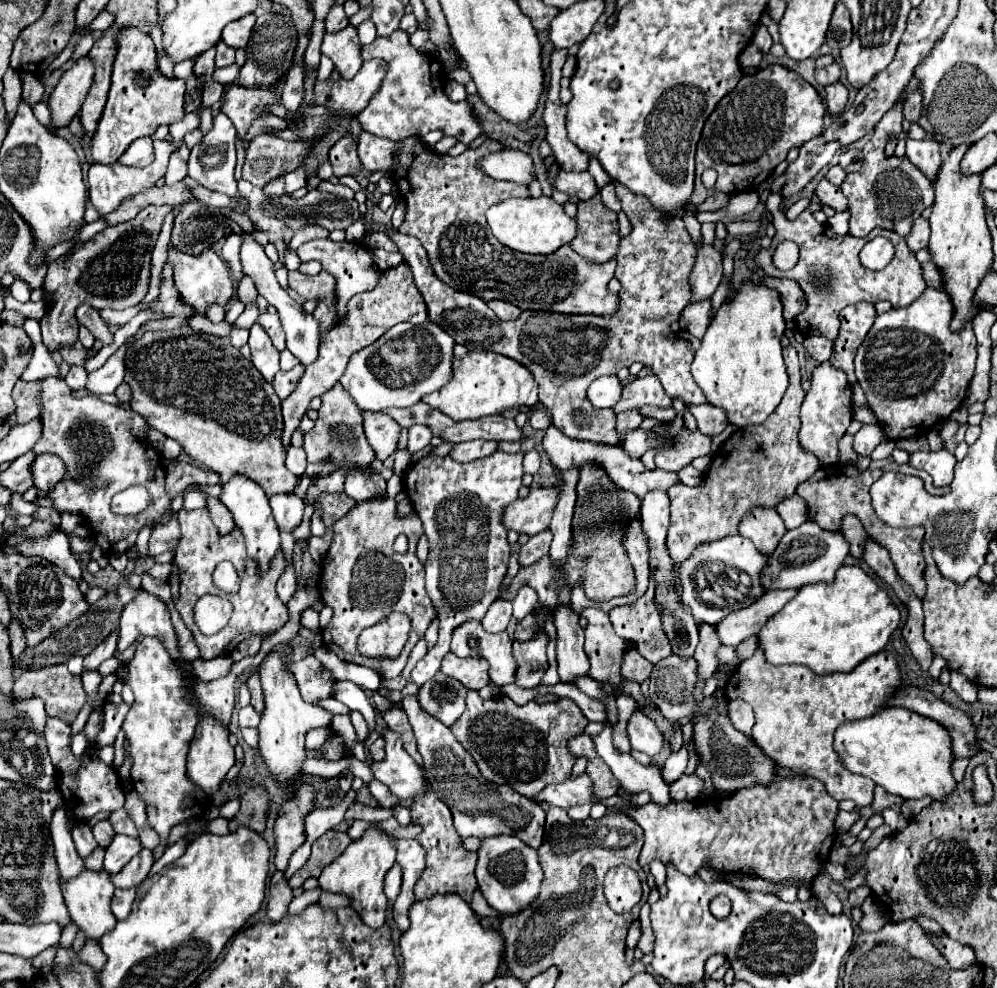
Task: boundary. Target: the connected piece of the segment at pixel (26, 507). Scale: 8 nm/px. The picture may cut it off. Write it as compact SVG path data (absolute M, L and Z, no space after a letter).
M13 496L13 502L11 502L11 506L19 512L19 514L23 514L23 516L33 516L35 512L37 512L37 504L33 504L33 502L25 502L21 496Z

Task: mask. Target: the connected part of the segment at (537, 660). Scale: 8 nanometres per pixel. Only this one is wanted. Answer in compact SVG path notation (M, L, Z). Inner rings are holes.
M537 604L533 610L539 628L535 632L533 640L527 642L515 642L513 644L513 656L519 664L519 672L517 672L517 680L515 684L521 688L535 688L541 684L541 678L547 670L547 642L549 636L545 632L545 616L553 618L553 608L545 606L545 604Z

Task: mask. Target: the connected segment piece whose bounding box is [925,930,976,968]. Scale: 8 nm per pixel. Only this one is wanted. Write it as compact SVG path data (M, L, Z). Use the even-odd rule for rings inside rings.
M925 930L925 936L933 942L933 946L947 958L951 968L966 968L976 961L973 949L967 945L951 940L949 936L937 936L931 930Z

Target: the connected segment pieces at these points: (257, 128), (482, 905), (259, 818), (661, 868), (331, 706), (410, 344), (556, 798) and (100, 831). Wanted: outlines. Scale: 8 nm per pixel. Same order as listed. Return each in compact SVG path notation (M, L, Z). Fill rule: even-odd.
M261 116L261 118L255 118L245 134L245 142L251 142L255 136L259 134L269 134L269 132L275 132L275 130L285 130L287 128L287 120L283 118L277 118L277 116Z
M475 891L473 893L471 906L473 906L473 910L475 910L477 914L481 914L481 916L499 916L499 914L487 904L481 892Z
M261 786L249 788L247 794L241 796L241 810L231 820L229 830L235 832L239 826L247 826L247 828L255 830L257 834L263 834L267 806L269 806L269 800L267 800L265 788L261 788Z
M651 862L649 864L649 870L651 870L651 874L653 874L653 878L655 878L655 882L657 882L657 886L661 886L661 884L665 884L665 878L667 878L667 874L665 874L665 864L663 862Z
M332 696L325 698L325 700L321 700L317 706L323 706L323 710L327 710L327 712L333 714L333 716L335 716L335 714L349 714L349 708Z
M429 320L417 326L411 322L401 322L371 346L355 352L345 374L339 378L339 384L349 392L361 410L379 412L391 406L411 406L423 396L439 390L441 384L447 384L451 378L453 344L455 342L451 336Z
M581 774L575 780L567 780L561 784L549 784L533 800L547 802L549 806L559 806L565 810L569 810L575 804L593 802L591 800L591 780L587 774Z
M103 820L103 822L99 822L99 824L93 826L93 836L95 836L95 840L97 840L97 844L99 844L101 848L107 848L107 846L111 844L115 832L113 832L111 824L109 824L107 820Z

